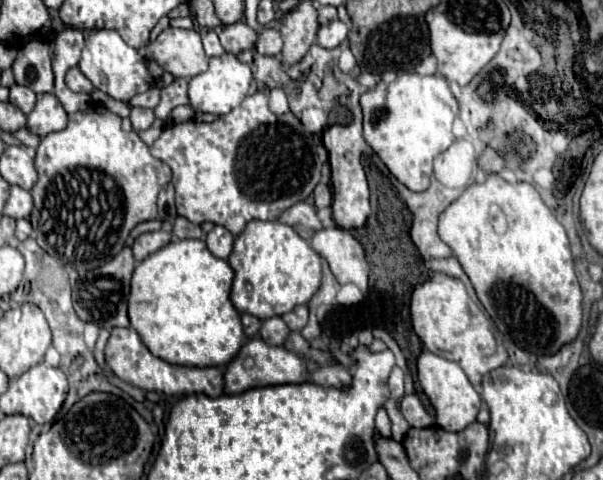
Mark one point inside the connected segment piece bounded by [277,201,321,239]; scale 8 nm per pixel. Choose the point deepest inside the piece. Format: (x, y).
(302, 216)

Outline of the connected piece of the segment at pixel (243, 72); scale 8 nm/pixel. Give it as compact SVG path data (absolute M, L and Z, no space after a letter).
M225 53L221 57L211 57L209 69L205 73L195 75L189 81L189 105L201 113L225 115L247 97L251 79L253 79L253 75L251 75L249 65L241 63L233 53Z

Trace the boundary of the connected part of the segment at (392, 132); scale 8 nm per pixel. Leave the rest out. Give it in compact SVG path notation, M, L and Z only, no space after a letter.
M403 73L391 83L379 81L373 91L367 91L361 97L363 107L363 137L373 147L373 151L381 157L387 169L411 191L425 191L429 187L429 179L433 173L433 159L449 149L453 143L453 119L459 111L457 99L453 97L447 81L441 75L417 75L417 73Z

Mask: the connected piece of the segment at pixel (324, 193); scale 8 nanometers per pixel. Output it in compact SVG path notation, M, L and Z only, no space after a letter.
M319 183L313 191L313 201L315 201L315 207L317 209L323 209L323 207L329 207L331 205L331 189L329 185L325 183Z

